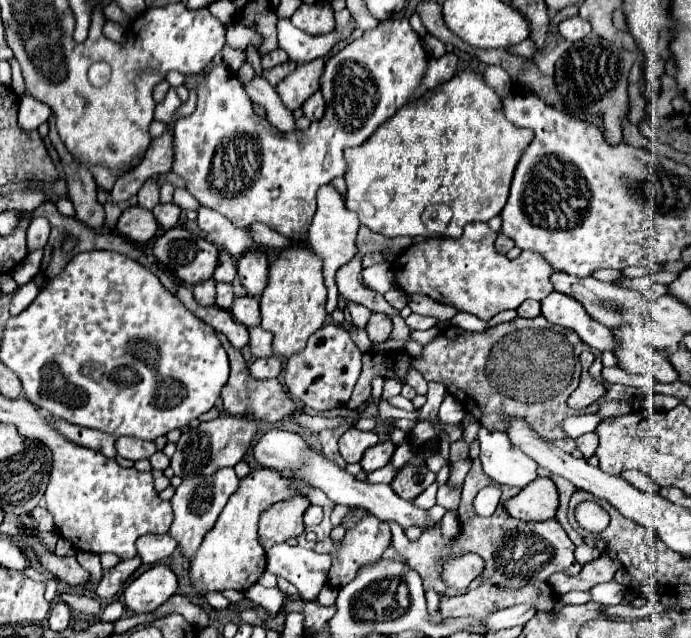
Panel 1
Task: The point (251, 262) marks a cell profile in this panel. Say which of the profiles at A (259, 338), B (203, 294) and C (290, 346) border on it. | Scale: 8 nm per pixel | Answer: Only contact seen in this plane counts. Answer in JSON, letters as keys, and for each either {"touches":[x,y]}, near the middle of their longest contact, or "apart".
{"A":"apart","B":"apart","C":{"touches":[266,281]}}

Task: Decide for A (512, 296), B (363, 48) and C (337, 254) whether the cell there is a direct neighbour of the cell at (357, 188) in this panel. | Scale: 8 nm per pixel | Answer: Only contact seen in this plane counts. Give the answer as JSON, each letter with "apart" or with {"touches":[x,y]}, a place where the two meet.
{"A":{"touches":[462,232]},"B":{"touches":[368,138]},"C":{"touches":[353,212]}}

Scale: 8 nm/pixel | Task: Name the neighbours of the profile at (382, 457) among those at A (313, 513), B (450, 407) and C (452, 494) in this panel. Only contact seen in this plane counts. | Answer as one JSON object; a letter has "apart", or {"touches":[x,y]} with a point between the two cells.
{"A":"apart","B":"apart","C":"apart"}

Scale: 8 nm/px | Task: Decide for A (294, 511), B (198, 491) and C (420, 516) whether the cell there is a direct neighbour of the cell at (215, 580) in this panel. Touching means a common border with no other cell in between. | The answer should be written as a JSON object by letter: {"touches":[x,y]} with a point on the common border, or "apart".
{"A":{"touches":[263,513]},"B":{"touches":[216,520]},"C":{"touches":[272,469]}}

